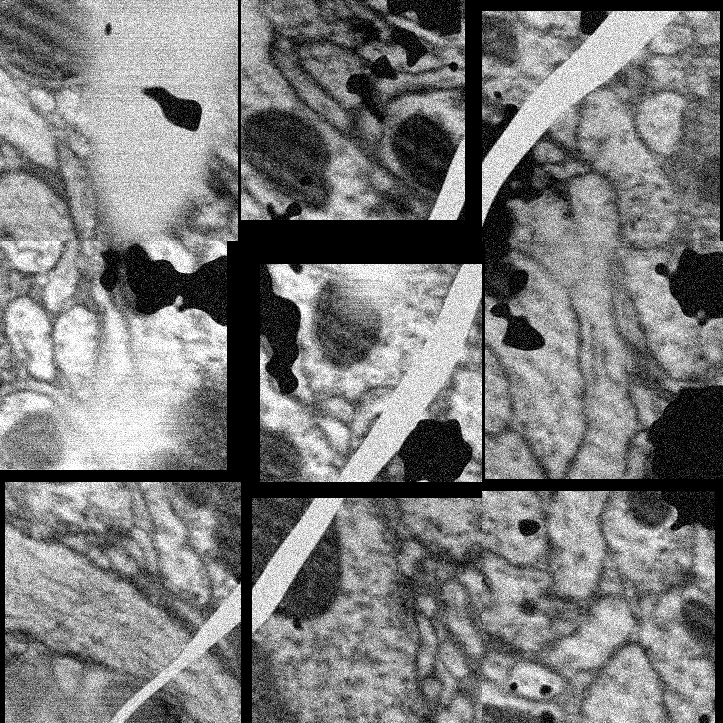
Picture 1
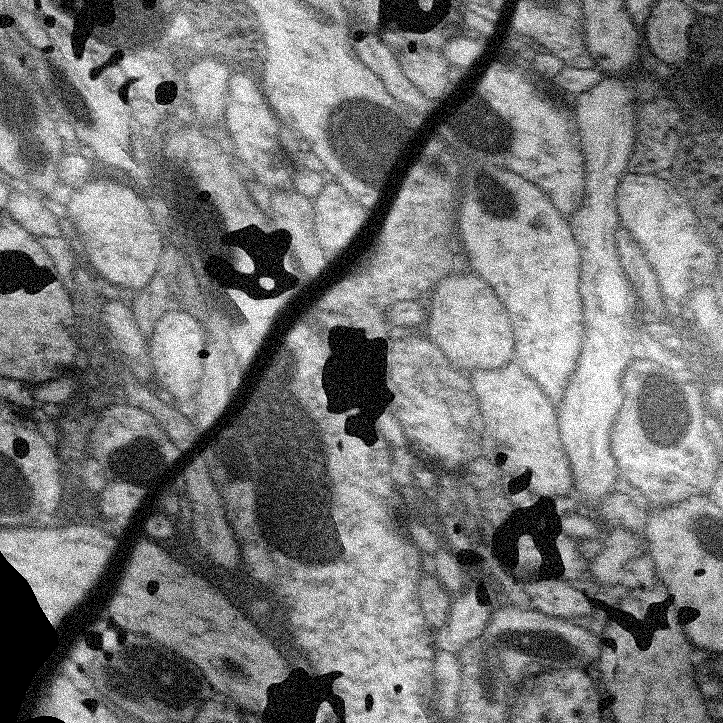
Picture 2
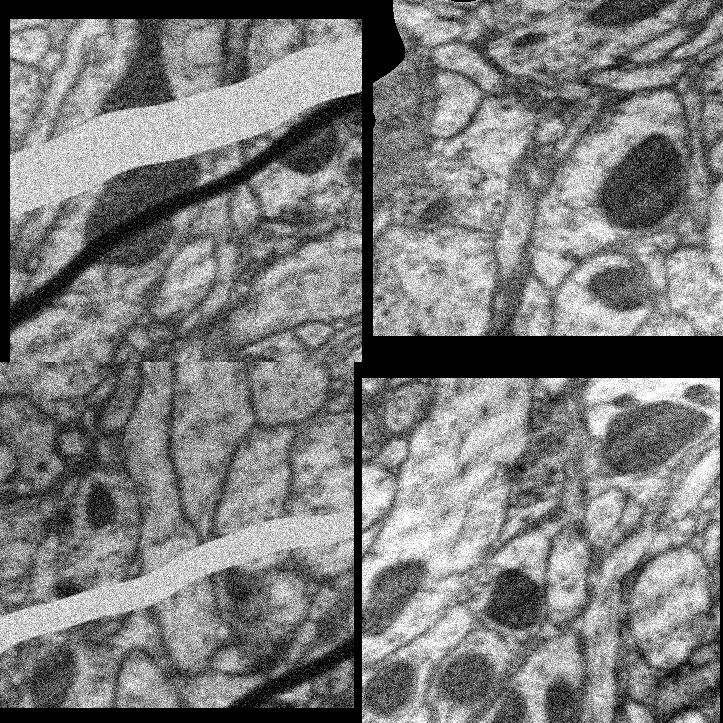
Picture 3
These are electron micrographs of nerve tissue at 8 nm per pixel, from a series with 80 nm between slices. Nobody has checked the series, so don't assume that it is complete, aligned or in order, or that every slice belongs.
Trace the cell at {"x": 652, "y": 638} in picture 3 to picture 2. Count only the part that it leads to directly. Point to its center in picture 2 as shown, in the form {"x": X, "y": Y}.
{"x": 112, "y": 221}

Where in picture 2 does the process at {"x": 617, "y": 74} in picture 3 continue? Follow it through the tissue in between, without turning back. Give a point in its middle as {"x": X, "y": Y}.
{"x": 460, "y": 52}

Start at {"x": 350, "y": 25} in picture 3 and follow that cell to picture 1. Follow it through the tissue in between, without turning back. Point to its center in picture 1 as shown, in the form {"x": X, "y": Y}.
{"x": 28, "y": 327}

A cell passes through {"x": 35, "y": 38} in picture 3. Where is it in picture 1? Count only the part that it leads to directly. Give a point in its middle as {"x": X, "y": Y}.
{"x": 375, "y": 403}

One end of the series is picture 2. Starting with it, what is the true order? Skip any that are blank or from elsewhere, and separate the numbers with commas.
2, 1, 3

